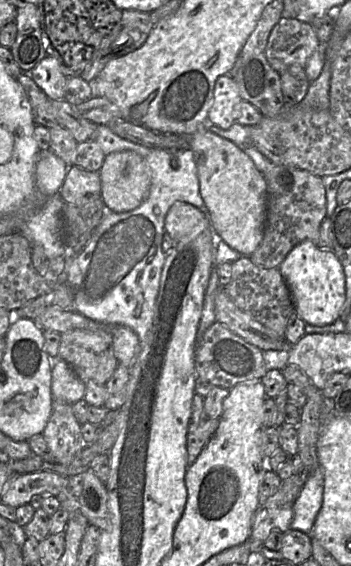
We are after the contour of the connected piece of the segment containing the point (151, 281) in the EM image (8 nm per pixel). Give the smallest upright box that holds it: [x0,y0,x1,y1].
[66,125,209,346]

